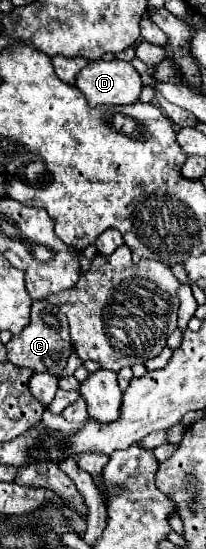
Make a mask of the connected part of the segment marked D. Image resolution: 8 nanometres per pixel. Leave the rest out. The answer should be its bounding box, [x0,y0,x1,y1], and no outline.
[75,59,143,105]

